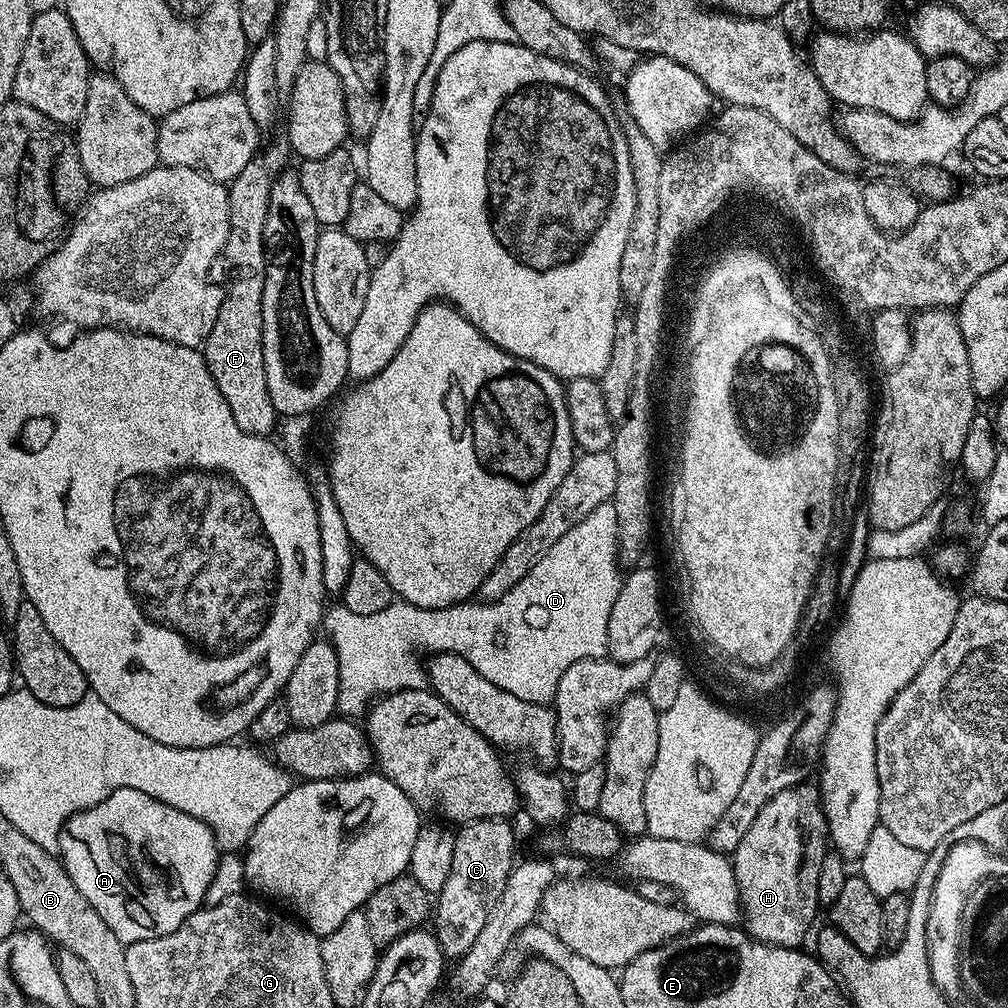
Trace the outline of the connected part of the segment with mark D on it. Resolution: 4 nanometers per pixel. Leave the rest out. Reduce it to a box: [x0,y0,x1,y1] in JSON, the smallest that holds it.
[322,502,622,718]

